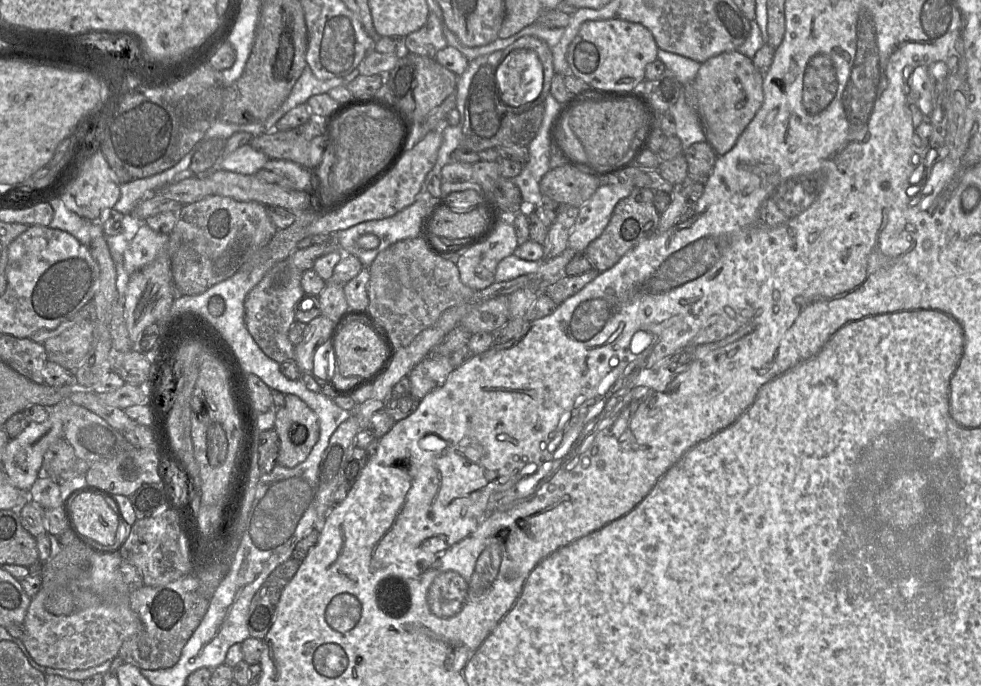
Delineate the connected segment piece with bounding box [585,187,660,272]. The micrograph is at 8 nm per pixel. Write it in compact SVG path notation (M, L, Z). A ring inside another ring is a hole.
M634 187L628 197L616 204L603 233L587 246L585 253L593 269L604 272L613 267L628 251L657 234L659 222L660 213L654 206L654 191L649 188Z

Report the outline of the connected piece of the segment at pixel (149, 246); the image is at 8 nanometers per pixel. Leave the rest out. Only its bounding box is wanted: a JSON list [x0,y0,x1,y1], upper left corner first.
[115,221,169,297]

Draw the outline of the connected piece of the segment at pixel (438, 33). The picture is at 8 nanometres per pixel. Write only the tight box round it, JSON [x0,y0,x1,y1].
[402,14,447,58]

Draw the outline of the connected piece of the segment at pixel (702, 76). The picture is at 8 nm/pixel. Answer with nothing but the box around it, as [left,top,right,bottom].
[693,51,764,156]

